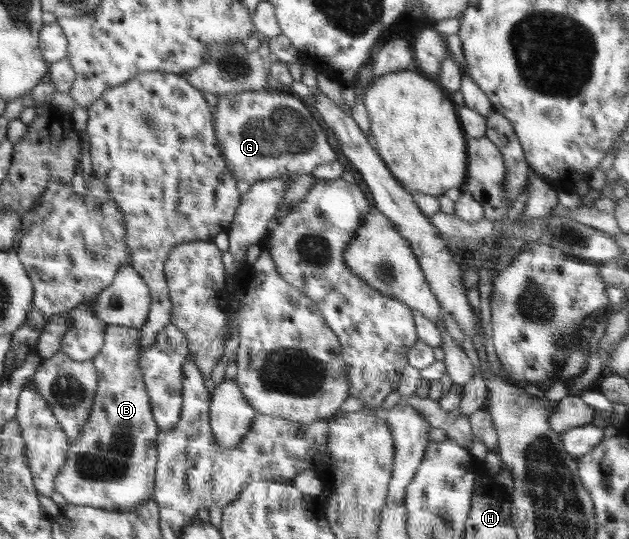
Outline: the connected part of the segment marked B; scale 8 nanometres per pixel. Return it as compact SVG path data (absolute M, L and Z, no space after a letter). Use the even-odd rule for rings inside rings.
M109 325L102 351L92 359L99 376L94 408L91 409L90 419L83 425L83 431L70 447L65 466L55 478L55 491L61 493L67 503L122 511L130 515L133 508L146 503L154 495L159 433L152 419L152 407L143 382L143 372L139 368L138 353L142 344L140 337L140 328Z

